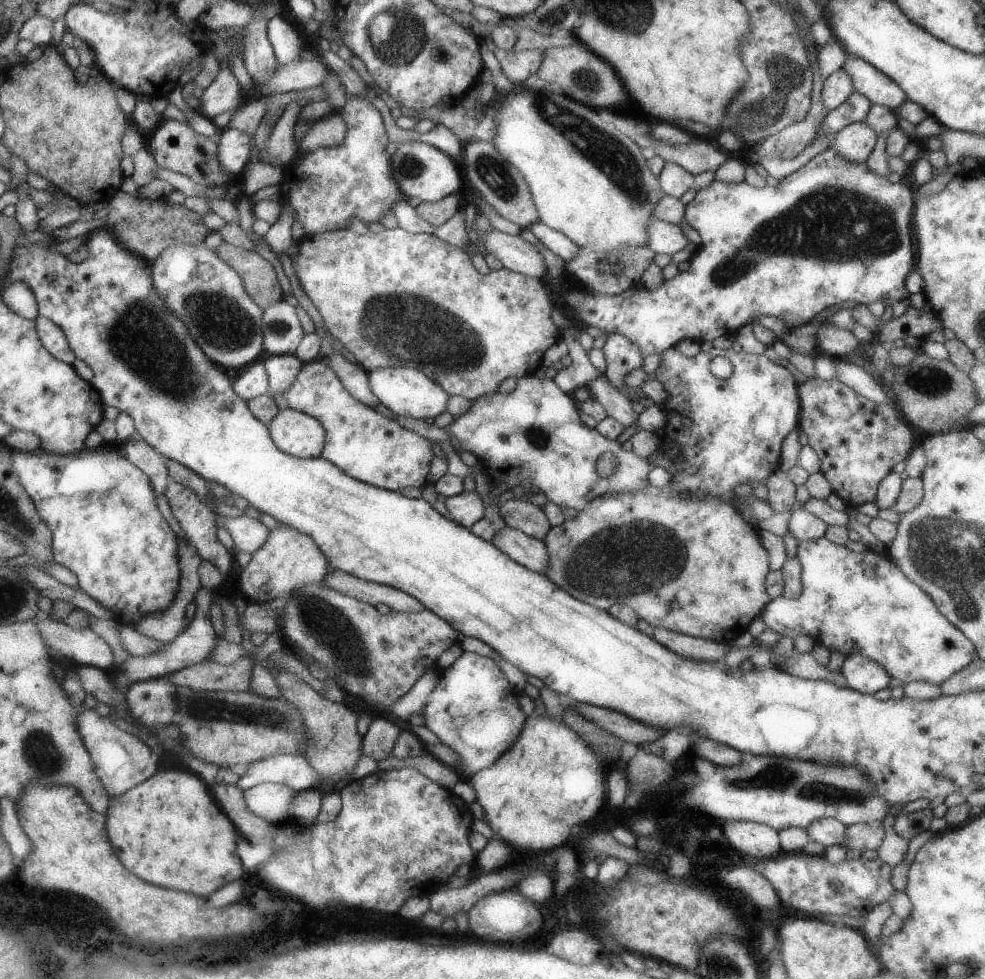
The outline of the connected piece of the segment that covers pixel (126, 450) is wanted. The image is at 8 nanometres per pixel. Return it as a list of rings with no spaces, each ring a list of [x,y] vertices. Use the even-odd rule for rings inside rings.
[[[127,440],[123,446],[123,454],[125,459],[145,473],[154,493],[164,496],[169,482],[168,472],[163,461],[165,458],[145,441]]]

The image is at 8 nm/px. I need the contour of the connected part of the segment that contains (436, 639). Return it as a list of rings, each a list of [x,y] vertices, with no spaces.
[[[320,583],[298,586],[285,597],[288,601],[279,620],[279,627],[287,640],[298,648],[294,654],[306,663],[315,661],[322,664],[327,678],[333,679],[345,694],[361,698],[367,706],[379,712],[388,710],[396,700],[403,698],[421,674],[426,673],[431,666],[436,666],[439,654],[458,642],[460,637],[454,628],[429,609],[418,613],[389,611],[384,615],[374,605],[359,602]]]

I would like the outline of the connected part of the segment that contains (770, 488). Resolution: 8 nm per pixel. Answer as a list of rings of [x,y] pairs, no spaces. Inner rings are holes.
[[[779,468],[775,469],[763,482],[767,489],[767,502],[775,513],[792,511],[797,506],[795,501],[795,485]]]

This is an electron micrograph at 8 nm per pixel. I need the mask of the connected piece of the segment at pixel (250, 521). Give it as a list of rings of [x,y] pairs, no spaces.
[[[217,514],[214,521],[217,528],[225,529],[231,535],[234,551],[243,551],[244,553],[249,554],[255,552],[260,546],[265,544],[270,531],[260,521],[246,515],[231,518]]]

